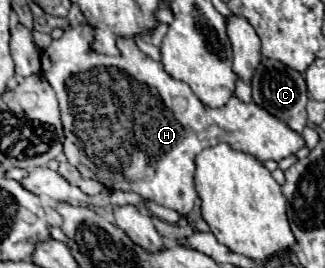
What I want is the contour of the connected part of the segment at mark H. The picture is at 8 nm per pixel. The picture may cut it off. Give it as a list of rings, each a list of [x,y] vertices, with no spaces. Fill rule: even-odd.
[[[78,25],[64,31],[64,35],[50,43],[48,49],[42,51],[42,75],[48,79],[52,89],[56,91],[56,97],[60,101],[62,109],[62,125],[64,125],[64,153],[68,157],[68,163],[74,165],[82,177],[98,179],[108,189],[122,189],[122,191],[134,191],[146,199],[156,201],[158,205],[170,207],[178,211],[180,215],[188,215],[194,209],[194,203],[198,199],[194,189],[194,157],[206,149],[208,145],[216,145],[220,141],[230,143],[238,151],[248,151],[256,155],[262,161],[274,159],[280,161],[284,157],[294,155],[298,149],[306,147],[306,141],[302,133],[292,131],[288,123],[282,119],[276,119],[272,113],[264,111],[258,103],[244,103],[238,97],[232,97],[224,107],[208,107],[204,105],[192,89],[172,79],[160,61],[150,59],[144,55],[134,39],[120,37],[116,39],[120,55],[110,57],[104,53],[94,51],[94,29],[90,25]],[[174,99],[184,99],[186,109],[174,111]],[[124,149],[130,157],[130,161],[124,163]]]

